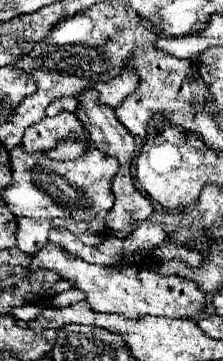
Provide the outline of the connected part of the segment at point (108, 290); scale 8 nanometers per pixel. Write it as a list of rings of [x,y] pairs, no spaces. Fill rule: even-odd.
[[[48,242],[40,252],[32,254],[32,262],[28,266],[34,270],[52,270],[60,278],[70,280],[70,284],[86,294],[86,300],[92,310],[122,314],[126,318],[140,318],[144,314],[152,316],[168,316],[168,318],[192,318],[206,304],[206,294],[198,290],[196,282],[190,282],[182,276],[160,276],[148,264],[134,264],[126,268],[110,268],[100,264],[84,262],[82,258],[70,256],[64,248]]]

